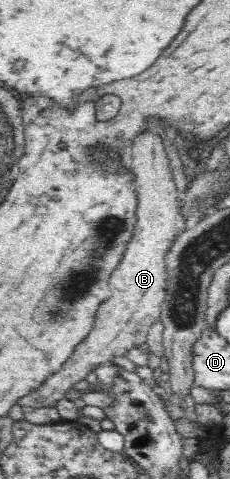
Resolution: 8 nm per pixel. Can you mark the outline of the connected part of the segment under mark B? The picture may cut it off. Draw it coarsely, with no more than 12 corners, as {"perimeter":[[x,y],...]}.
{"perimeter":[[137,133],[136,222],[111,297],[58,373],[19,399],[53,406],[95,366],[145,348],[187,229],[161,133]]}

